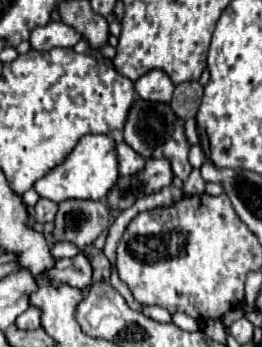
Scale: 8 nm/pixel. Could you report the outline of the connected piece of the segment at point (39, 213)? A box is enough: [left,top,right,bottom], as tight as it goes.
[34,198,58,224]

